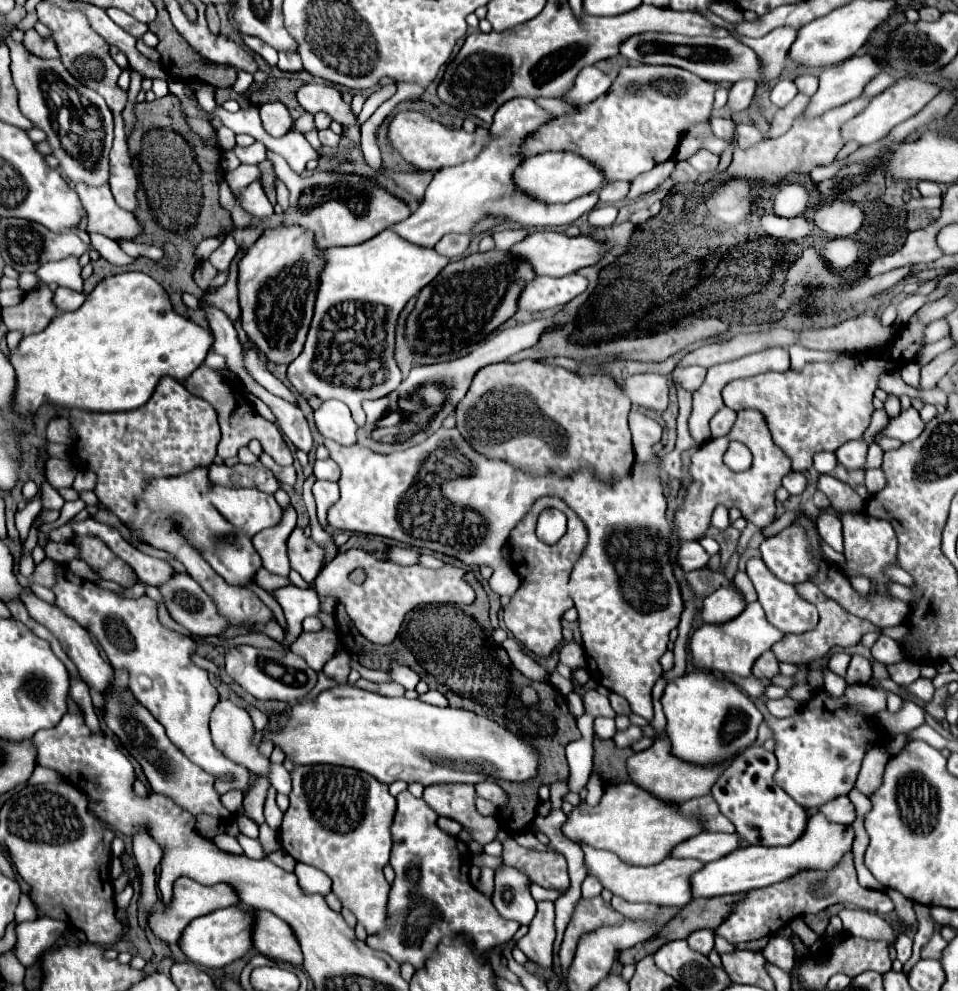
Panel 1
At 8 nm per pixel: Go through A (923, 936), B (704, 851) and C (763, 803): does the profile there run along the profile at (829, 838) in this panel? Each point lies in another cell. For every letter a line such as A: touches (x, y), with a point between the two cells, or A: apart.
A: apart
B: touches (724, 856)
C: touches (783, 845)

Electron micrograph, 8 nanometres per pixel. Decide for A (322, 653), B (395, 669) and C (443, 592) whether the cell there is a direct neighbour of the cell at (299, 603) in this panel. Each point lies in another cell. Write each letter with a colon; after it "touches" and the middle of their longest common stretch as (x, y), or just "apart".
A: touches (294, 639)
B: apart
C: touches (316, 591)

